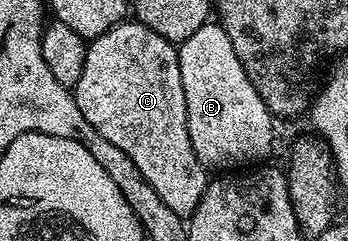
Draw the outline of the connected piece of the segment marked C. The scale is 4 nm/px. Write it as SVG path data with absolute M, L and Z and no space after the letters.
M136 19L123 20L111 27L111 31L88 42L83 75L72 94L77 100L79 111L83 111L83 119L87 119L87 123L91 123L91 127L95 127L103 139L115 143L115 147L119 147L119 151L123 151L127 159L139 167L143 179L155 187L155 195L159 195L159 199L163 199L163 203L167 203L175 215L188 219L193 216L199 199L203 199L207 170L192 150L177 52L178 46L174 42L163 39L163 35L151 31L151 27Z

